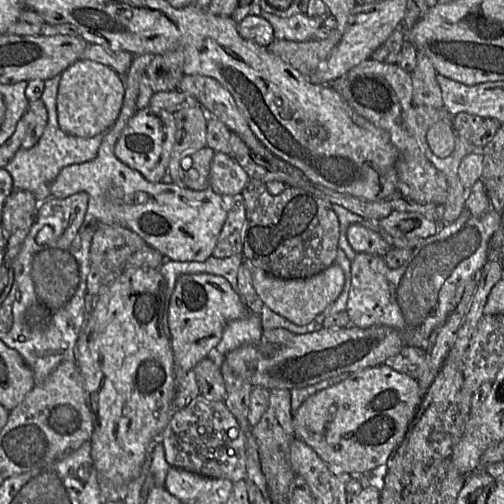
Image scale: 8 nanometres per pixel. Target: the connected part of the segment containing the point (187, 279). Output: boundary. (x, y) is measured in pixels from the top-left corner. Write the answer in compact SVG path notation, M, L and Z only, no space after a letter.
M212 274L179 277L168 303L168 325L177 381L199 361L213 357L228 323L249 313L239 294L224 277Z

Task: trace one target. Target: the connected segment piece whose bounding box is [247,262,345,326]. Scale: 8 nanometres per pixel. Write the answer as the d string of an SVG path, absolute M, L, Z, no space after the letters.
M249 262L247 267L251 273L253 287L263 303L273 312L299 326L309 324L331 305L341 294L345 284L344 272L337 263L316 275L300 279L274 277Z

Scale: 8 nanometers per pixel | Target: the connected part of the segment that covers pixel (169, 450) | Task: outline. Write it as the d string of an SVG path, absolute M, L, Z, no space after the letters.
M198 396L186 407L175 410L159 442L171 467L208 478L227 479L232 483L247 477L247 433L222 401L208 401Z

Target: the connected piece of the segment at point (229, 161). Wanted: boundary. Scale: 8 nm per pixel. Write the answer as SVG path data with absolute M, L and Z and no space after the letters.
M216 152L211 164L209 183L222 196L241 194L250 180L246 171L229 155Z

